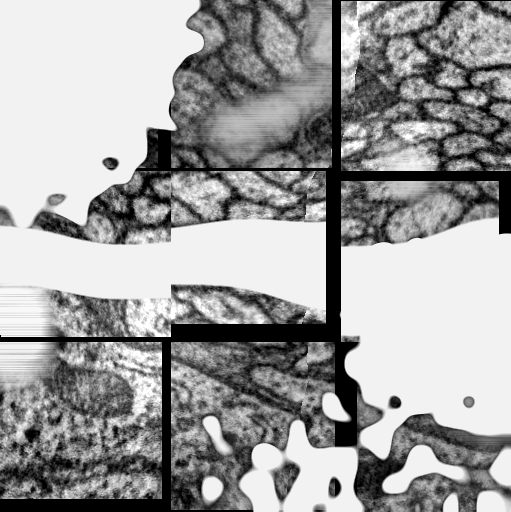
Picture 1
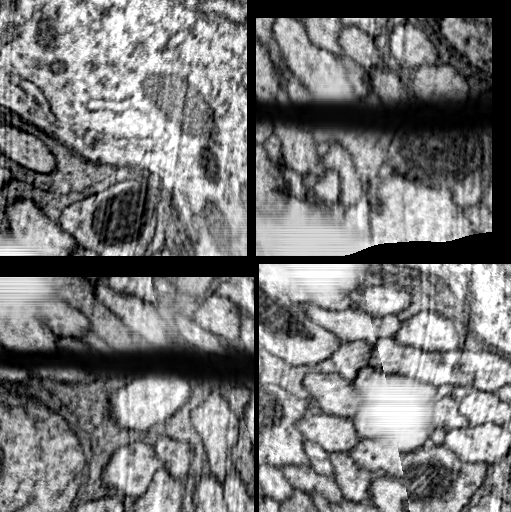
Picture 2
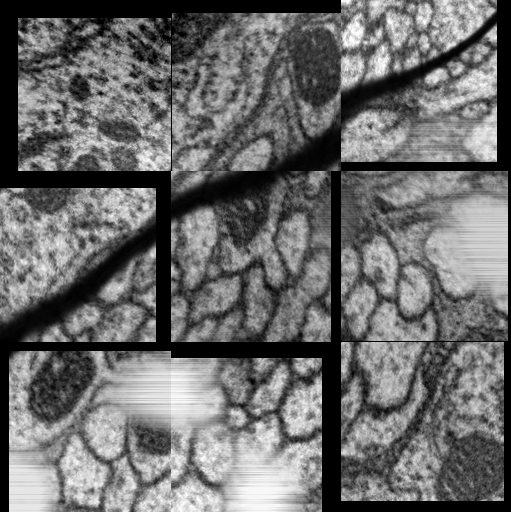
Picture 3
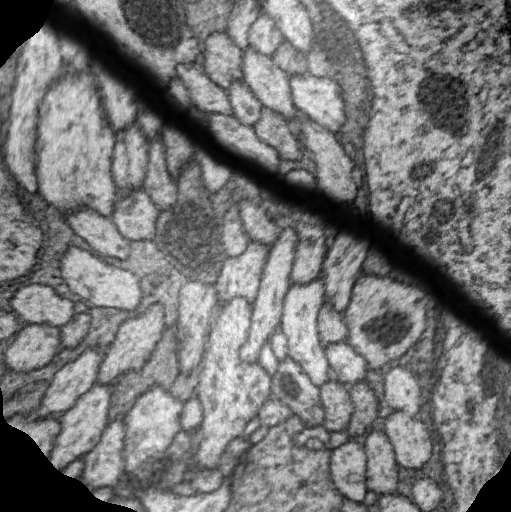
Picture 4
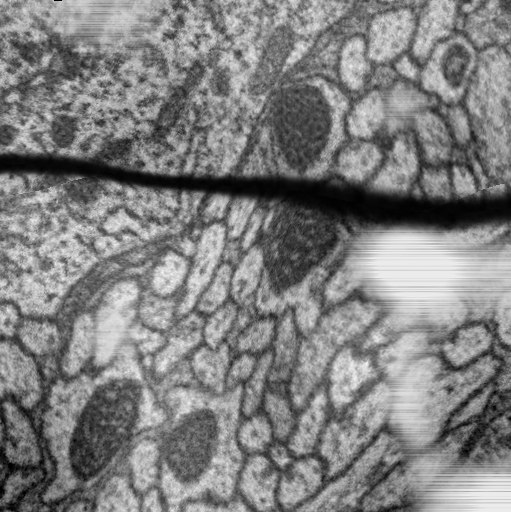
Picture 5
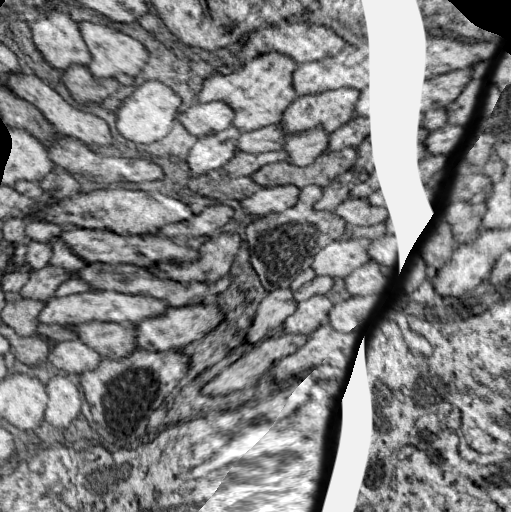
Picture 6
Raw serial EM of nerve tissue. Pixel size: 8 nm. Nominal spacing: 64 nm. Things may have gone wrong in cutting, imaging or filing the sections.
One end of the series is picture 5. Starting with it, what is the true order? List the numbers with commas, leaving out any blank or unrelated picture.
5, 6, 3, 2, 4, 1

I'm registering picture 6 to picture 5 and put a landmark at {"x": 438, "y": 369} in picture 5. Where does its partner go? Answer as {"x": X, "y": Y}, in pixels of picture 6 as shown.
{"x": 233, "y": 115}

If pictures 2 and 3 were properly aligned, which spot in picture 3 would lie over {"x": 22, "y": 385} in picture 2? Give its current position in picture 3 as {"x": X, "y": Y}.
{"x": 421, "y": 390}

